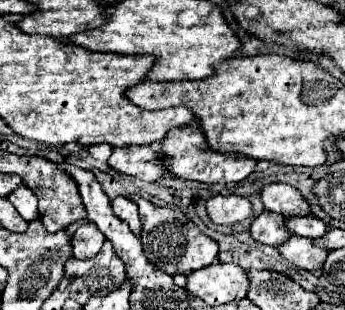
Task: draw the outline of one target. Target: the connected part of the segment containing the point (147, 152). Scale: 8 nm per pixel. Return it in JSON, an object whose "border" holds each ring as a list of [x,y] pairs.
{"border":[[[122,146],[112,148],[112,156],[106,162],[120,174],[154,182],[166,174],[166,160],[162,160],[150,146]]]}

